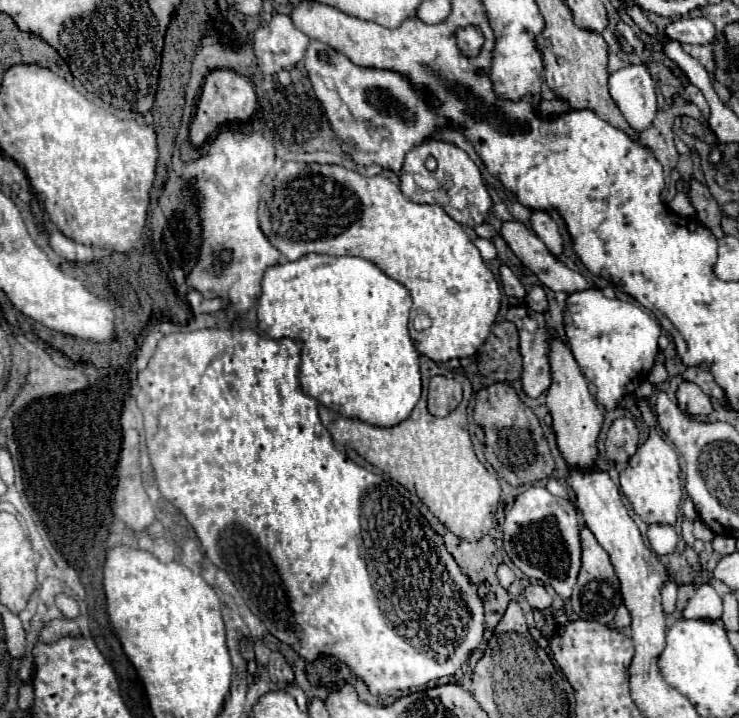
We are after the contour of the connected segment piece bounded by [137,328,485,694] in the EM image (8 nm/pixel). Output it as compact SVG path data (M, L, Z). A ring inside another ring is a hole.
M205 328L195 332L177 332L163 336L151 356L147 368L139 372L137 406L145 416L147 450L155 470L157 486L161 494L177 506L187 522L197 532L207 558L229 574L249 610L263 620L267 630L281 642L289 644L307 662L315 660L321 652L331 654L345 662L373 694L391 694L393 690L405 690L411 686L423 686L429 680L455 674L481 644L483 638L483 602L475 594L475 586L463 578L455 558L445 550L443 538L435 534L429 522L419 510L401 496L387 480L393 480L383 470L375 468L355 450L335 444L327 432L321 416L320 403L305 396L299 386L299 358L301 346L291 338L263 338L249 328Z

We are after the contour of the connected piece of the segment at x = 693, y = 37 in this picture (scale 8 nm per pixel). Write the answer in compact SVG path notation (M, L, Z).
M679 18L667 24L665 36L681 44L709 44L715 40L715 26L707 18Z

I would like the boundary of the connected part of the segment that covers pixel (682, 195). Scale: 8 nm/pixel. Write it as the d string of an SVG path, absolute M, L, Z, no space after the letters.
M679 188L679 190L677 190L677 194L675 194L675 198L671 200L669 208L671 208L675 214L679 214L679 216L689 216L689 218L695 216L695 208L693 208L693 204L691 204L685 188Z

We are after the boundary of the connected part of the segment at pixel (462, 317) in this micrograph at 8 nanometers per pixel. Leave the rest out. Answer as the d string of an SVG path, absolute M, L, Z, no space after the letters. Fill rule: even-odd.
M285 162L273 182L269 182L261 194L259 224L269 242L287 260L297 260L309 252L359 256L373 262L389 278L403 284L413 296L408 324L410 337L417 352L433 362L473 356L491 332L501 306L499 284L483 262L475 244L465 234L464 227L449 218L439 204L415 204L407 200L399 186L385 176L361 176L359 172L333 164L299 166L297 162ZM415 320L431 320L431 326L417 331Z

